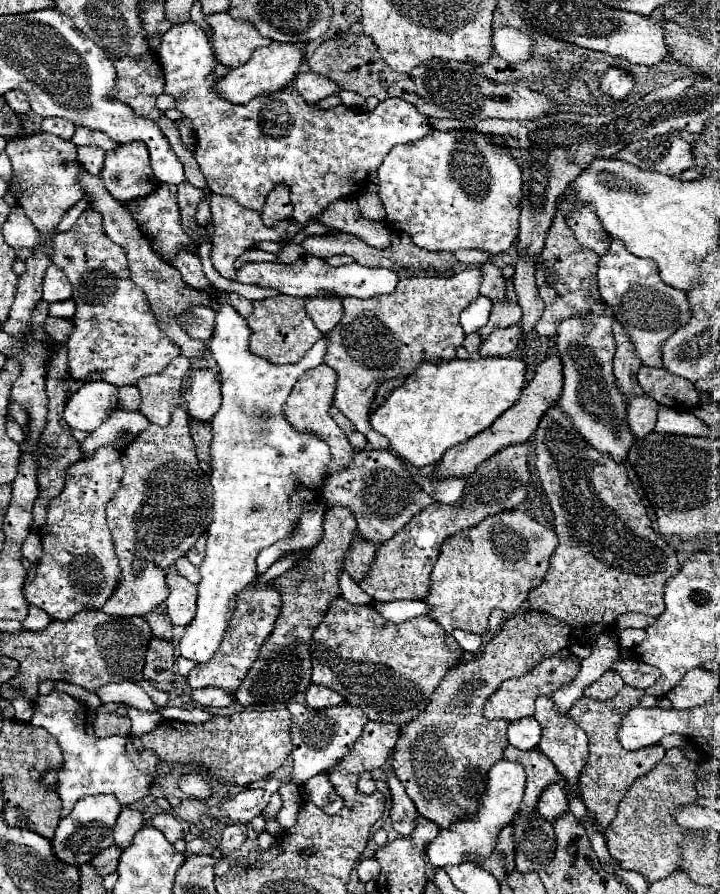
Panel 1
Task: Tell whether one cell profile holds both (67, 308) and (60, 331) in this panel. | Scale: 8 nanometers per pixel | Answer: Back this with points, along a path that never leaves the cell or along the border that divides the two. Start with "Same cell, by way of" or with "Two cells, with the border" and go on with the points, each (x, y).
Two cells, with the border (48, 316), (72, 318)

